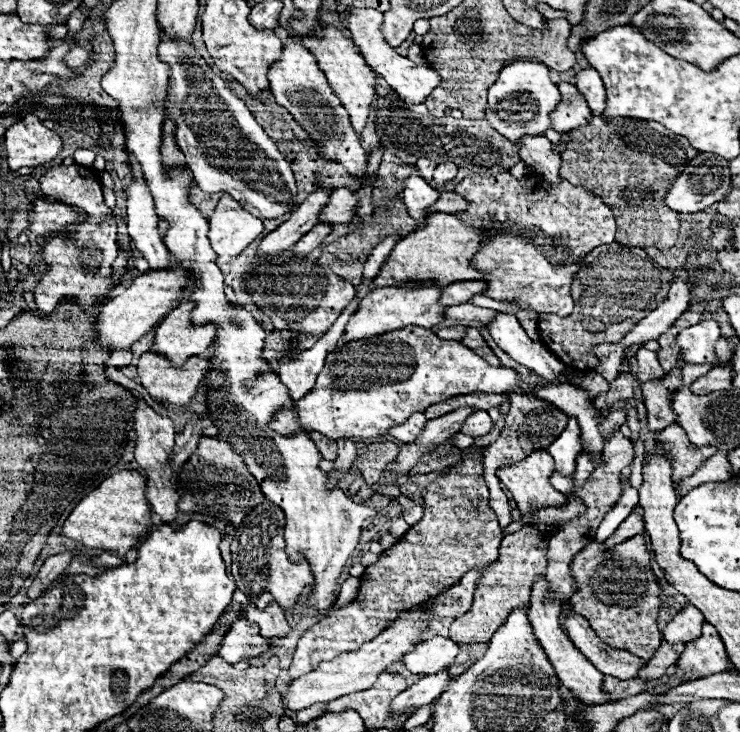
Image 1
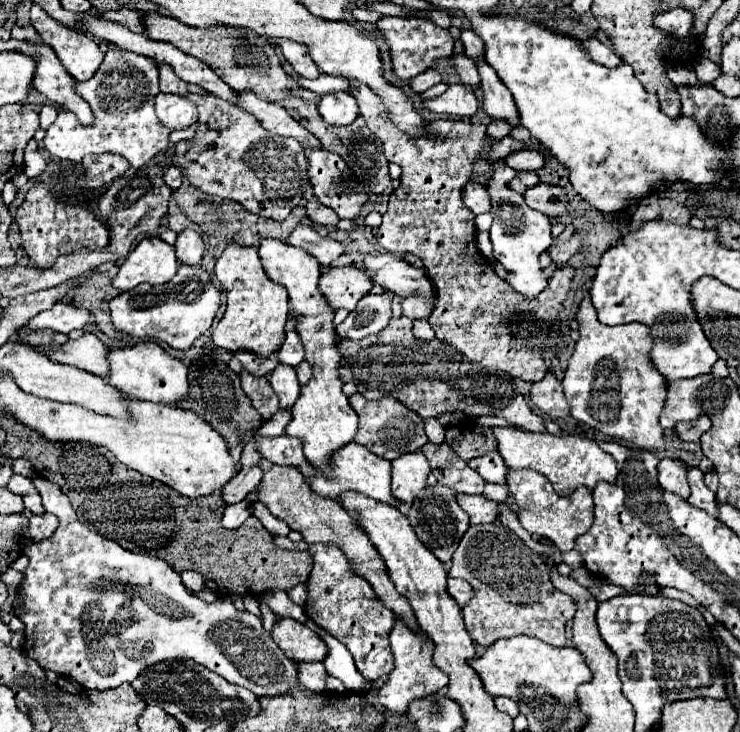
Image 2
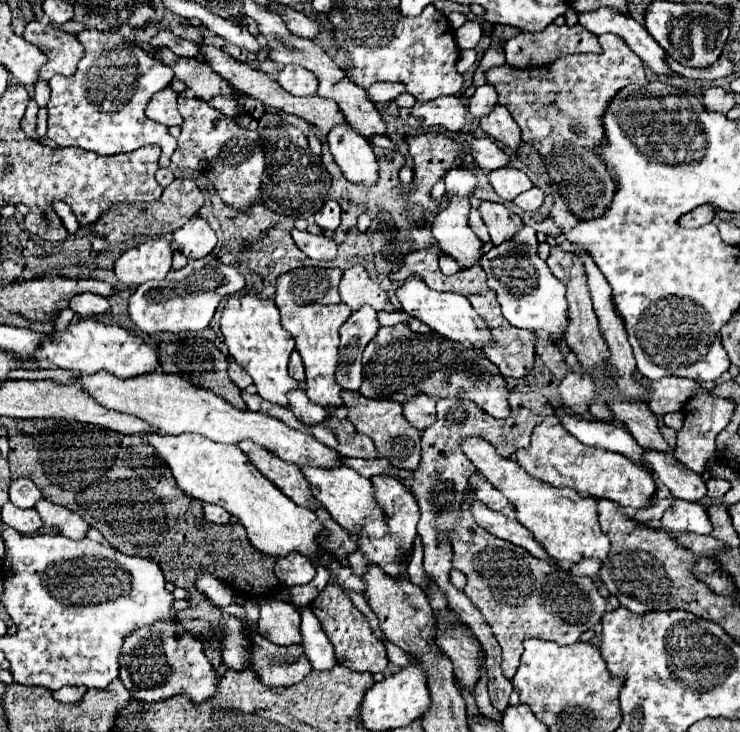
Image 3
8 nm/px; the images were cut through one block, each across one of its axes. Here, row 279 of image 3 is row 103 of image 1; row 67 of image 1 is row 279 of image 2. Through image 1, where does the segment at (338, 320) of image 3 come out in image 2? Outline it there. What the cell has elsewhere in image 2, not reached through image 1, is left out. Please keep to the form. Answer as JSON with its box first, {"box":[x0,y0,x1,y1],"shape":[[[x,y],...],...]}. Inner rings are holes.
{"box":[258,238,358,476],"shape":[[[262,238],[258,254],[268,278],[286,286],[290,294],[290,312],[298,316],[294,328],[304,344],[306,360],[312,364],[314,370],[312,380],[302,386],[300,396],[292,406],[292,422],[286,426],[286,436],[300,438],[304,444],[306,460],[324,476],[328,476],[332,472],[334,452],[354,440],[358,432],[358,416],[348,404],[348,396],[342,392],[342,382],[338,378],[340,354],[336,350],[336,332],[332,324],[334,310],[328,310],[328,304],[318,290],[318,278],[322,274],[320,264],[316,262],[316,258],[304,252],[304,248],[290,246],[276,238]]]}

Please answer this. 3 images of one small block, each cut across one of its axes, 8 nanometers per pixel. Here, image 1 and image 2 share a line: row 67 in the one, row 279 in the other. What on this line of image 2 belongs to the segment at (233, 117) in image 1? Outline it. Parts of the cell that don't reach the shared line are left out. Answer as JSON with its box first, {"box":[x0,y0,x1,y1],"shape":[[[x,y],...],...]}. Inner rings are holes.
{"box":[110,266,220,350],"shape":[[[180,266],[176,276],[162,286],[140,284],[134,290],[122,292],[110,300],[110,316],[116,330],[138,336],[138,338],[156,338],[166,342],[172,348],[186,350],[192,342],[202,336],[220,306],[220,292],[212,286],[210,276],[200,266]]]}

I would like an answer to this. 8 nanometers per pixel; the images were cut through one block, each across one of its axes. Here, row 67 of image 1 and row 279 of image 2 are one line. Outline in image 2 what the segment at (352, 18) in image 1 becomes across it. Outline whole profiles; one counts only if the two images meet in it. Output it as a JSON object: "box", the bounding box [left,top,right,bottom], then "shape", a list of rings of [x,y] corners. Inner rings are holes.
{"box":[364,252,436,302],"shape":[[[390,252],[366,254],[364,270],[374,284],[388,288],[402,298],[406,298],[408,294],[426,294],[432,302],[436,298],[434,286],[428,274],[424,270],[410,266],[396,254],[390,254]]]}

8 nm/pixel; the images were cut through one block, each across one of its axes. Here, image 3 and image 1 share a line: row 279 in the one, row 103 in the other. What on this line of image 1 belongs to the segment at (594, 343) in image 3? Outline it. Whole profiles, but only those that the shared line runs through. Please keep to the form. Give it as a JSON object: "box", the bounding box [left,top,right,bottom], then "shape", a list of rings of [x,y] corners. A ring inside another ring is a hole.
{"box":[550,82,592,134],"shape":[[[560,82],[558,90],[562,94],[562,100],[554,108],[554,112],[550,112],[552,130],[556,130],[558,134],[566,134],[572,128],[588,124],[592,118],[592,110],[586,106],[582,94],[568,82]]]}

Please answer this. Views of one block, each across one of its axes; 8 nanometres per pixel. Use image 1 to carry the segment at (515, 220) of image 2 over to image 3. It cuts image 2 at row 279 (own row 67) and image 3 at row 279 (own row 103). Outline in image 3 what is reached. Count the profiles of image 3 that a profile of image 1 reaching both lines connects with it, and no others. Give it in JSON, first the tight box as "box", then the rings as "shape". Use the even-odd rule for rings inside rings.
{"box":[480,226,566,338],"shape":[[[522,226],[510,240],[494,246],[484,254],[480,266],[488,274],[488,286],[498,292],[498,302],[502,306],[504,318],[516,328],[546,330],[552,338],[564,334],[566,318],[566,298],[564,284],[552,274],[548,264],[538,256],[538,238],[532,226]]]}

